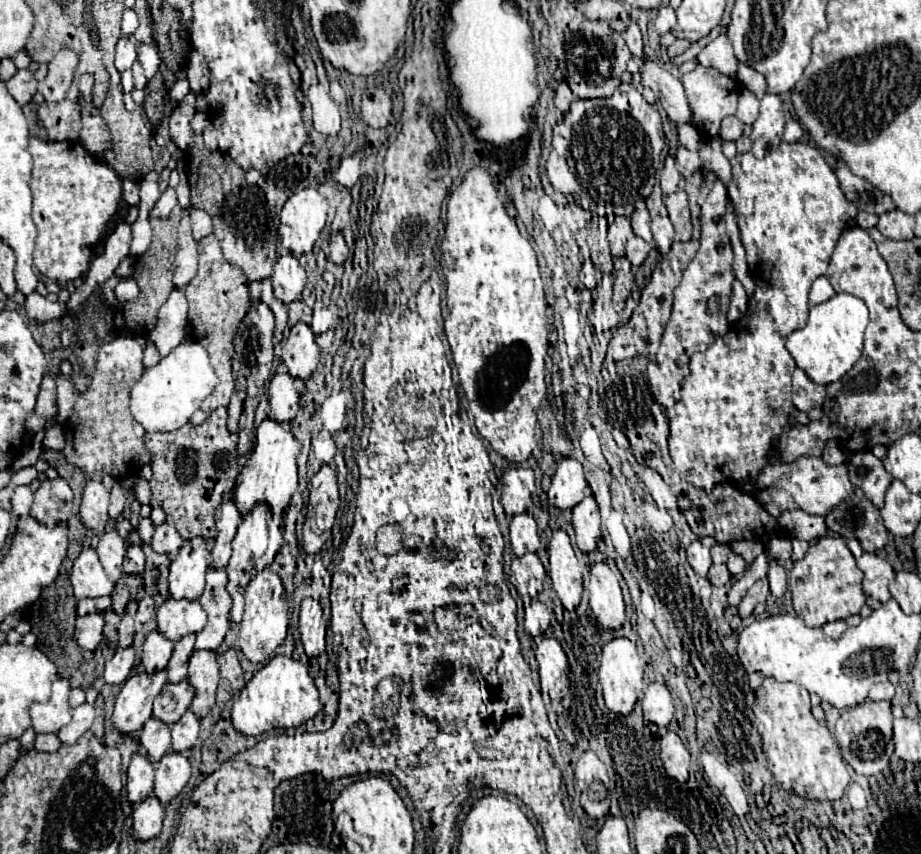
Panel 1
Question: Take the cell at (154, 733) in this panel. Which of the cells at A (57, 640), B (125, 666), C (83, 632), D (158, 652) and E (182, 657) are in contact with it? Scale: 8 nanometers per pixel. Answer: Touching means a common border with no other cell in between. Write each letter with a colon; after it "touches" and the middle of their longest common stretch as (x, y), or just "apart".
A: apart
B: apart
C: apart
D: apart
E: apart

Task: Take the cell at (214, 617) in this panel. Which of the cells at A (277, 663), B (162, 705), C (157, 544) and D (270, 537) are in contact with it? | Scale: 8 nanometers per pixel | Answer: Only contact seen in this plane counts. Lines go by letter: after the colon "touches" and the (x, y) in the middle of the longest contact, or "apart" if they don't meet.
A: apart
B: apart
C: apart
D: touches (230, 598)

